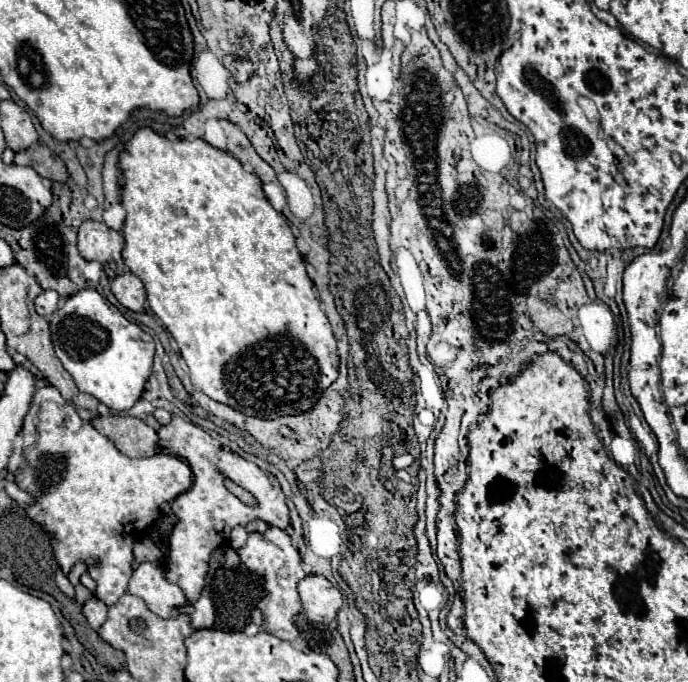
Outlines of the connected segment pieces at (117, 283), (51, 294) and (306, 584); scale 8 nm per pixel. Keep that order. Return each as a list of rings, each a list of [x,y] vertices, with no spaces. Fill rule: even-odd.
[[[124,272],[116,278],[112,278],[110,286],[112,286],[112,294],[118,298],[118,302],[122,306],[126,306],[128,310],[134,310],[134,312],[144,310],[144,304],[146,304],[144,284],[132,272]]]
[[[44,290],[36,298],[36,312],[44,318],[50,318],[58,310],[58,294],[54,290]]]
[[[306,576],[298,582],[302,610],[308,620],[330,624],[342,606],[342,594],[324,576]]]

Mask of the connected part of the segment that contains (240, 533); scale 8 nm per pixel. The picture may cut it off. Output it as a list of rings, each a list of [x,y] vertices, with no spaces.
[[[236,526],[236,528],[232,530],[232,534],[230,534],[230,544],[232,544],[232,548],[234,548],[234,550],[240,550],[240,548],[246,544],[246,538],[248,538],[246,530],[244,530],[242,526]]]

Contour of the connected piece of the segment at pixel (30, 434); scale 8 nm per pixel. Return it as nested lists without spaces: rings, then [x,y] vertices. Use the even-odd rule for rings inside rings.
[[[44,386],[44,388],[38,388],[38,390],[36,390],[36,396],[34,396],[34,400],[32,400],[32,406],[30,406],[30,410],[28,410],[28,414],[26,414],[26,418],[24,418],[22,434],[24,434],[24,458],[26,458],[28,462],[24,462],[20,474],[16,474],[16,484],[18,484],[22,490],[32,492],[34,498],[38,500],[34,506],[28,506],[28,508],[26,508],[28,516],[30,516],[34,522],[38,522],[40,526],[44,526],[44,528],[48,528],[48,530],[54,532],[52,546],[54,546],[54,550],[56,550],[56,560],[58,560],[58,564],[62,566],[64,574],[68,574],[70,568],[72,568],[78,560],[84,560],[84,562],[88,564],[88,574],[98,582],[94,594],[96,594],[100,600],[104,600],[108,606],[116,604],[116,600],[126,592],[128,580],[130,580],[130,576],[132,576],[132,568],[130,568],[130,564],[132,564],[132,560],[134,560],[134,556],[132,556],[132,544],[134,544],[134,540],[136,540],[136,538],[132,538],[132,536],[138,532],[136,528],[146,528],[154,518],[160,516],[160,504],[162,504],[162,502],[170,502],[170,500],[174,500],[178,494],[182,494],[182,492],[186,492],[186,490],[190,488],[190,484],[192,484],[190,466],[188,466],[184,460],[180,460],[180,458],[176,458],[176,456],[170,456],[170,454],[166,454],[166,452],[156,454],[156,456],[148,456],[148,458],[128,458],[128,456],[124,456],[122,452],[118,452],[118,448],[116,448],[106,436],[102,436],[96,428],[92,428],[88,422],[84,422],[84,420],[78,416],[78,412],[60,396],[60,392],[58,392],[54,386]],[[96,558],[100,560],[100,564],[94,564]]]

